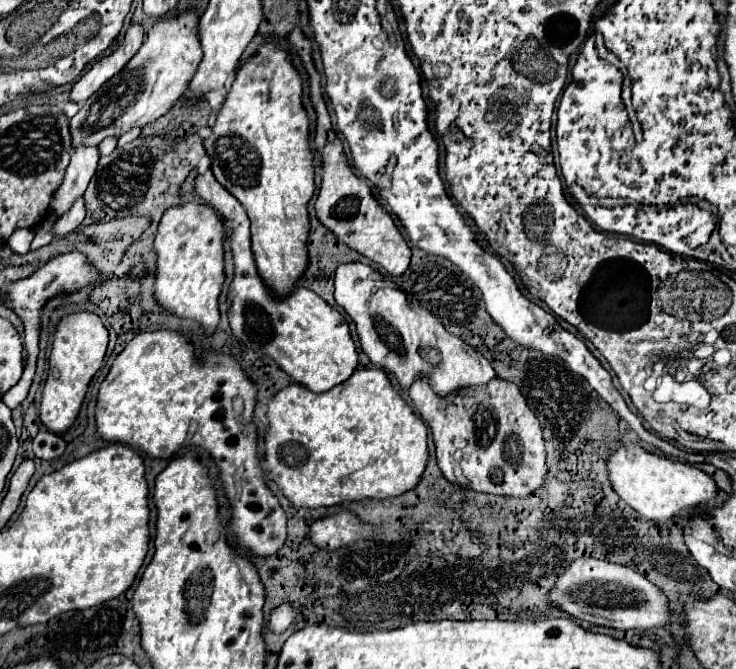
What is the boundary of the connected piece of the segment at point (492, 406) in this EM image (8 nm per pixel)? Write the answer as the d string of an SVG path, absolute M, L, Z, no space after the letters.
M417 379L409 387L409 397L421 419L431 429L433 443L437 447L437 465L449 483L479 493L505 497L527 497L535 489L543 487L549 471L543 431L515 383L493 379L489 385L485 385L485 389L461 389L461 393L453 393L453 397L437 397L425 379Z

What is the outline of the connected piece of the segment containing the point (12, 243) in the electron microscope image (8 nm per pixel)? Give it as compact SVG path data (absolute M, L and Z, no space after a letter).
M15 229L15 233L9 237L7 243L15 253L27 253L29 245L31 245L31 239L33 239L31 229Z

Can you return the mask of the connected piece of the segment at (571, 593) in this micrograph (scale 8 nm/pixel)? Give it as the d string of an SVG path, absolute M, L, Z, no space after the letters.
M577 559L573 561L565 573L557 579L557 585L549 593L551 601L559 605L563 611L571 613L575 619L585 619L593 625L605 625L605 627L615 627L615 629L653 629L653 627L665 627L671 623L671 609L665 593L653 585L647 577L641 573L633 571L631 567L615 565L603 559Z

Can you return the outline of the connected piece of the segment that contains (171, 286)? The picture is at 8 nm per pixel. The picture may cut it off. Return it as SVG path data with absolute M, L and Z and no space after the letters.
M185 203L165 211L155 237L157 271L153 283L155 301L181 319L193 319L213 333L219 325L217 295L225 279L223 273L223 223L217 213L203 203Z

